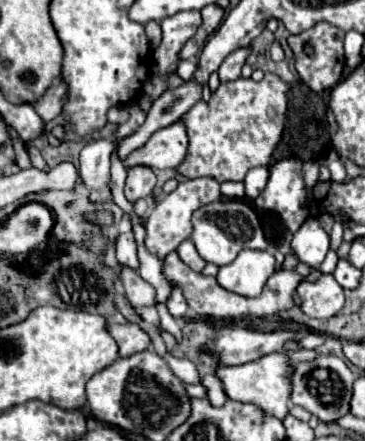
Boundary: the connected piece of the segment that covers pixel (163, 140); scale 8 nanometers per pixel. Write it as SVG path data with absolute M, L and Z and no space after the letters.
M174 122L158 132L152 138L132 150L124 160L124 168L130 170L134 166L148 166L148 168L180 168L188 154L188 136L182 124Z

